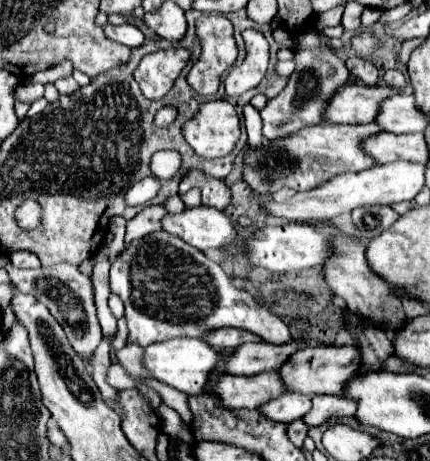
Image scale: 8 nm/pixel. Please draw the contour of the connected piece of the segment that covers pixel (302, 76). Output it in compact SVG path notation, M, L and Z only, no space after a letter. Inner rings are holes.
M313 48L313 50L299 50L293 56L297 68L289 78L287 88L271 98L267 106L261 110L263 118L263 136L267 140L287 138L301 128L317 126L325 122L325 110L335 96L335 92L349 82L349 70L345 68L345 62L333 54L331 48Z

